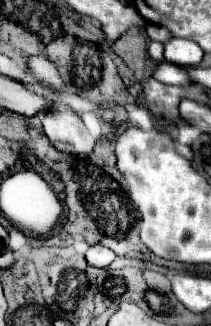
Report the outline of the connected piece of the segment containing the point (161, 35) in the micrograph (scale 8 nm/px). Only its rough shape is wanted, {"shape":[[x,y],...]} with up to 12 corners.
{"shape":[[148,23],[147,36],[165,43],[172,37],[170,31],[160,25]]}

